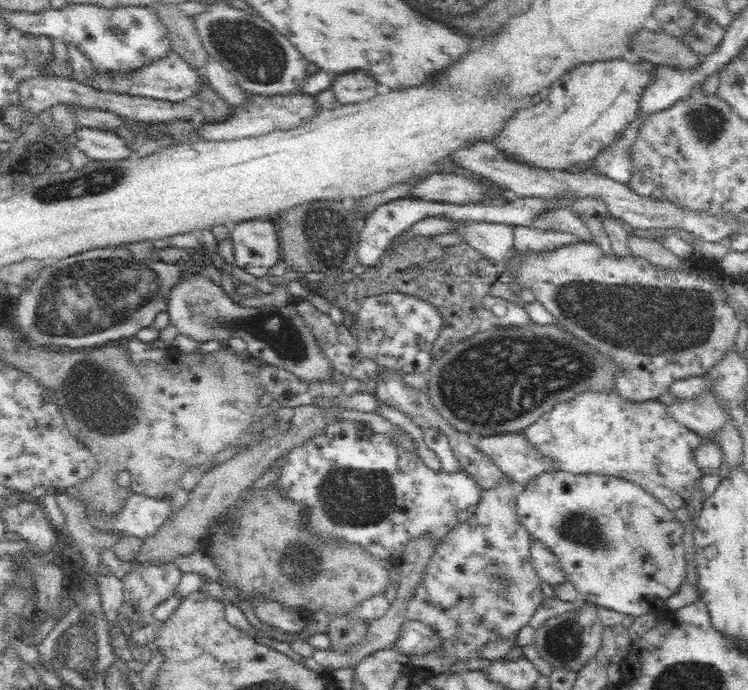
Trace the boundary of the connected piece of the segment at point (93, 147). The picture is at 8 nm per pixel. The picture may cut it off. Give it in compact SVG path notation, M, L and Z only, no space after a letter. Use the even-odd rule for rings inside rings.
M82 127L76 135L75 143L88 157L98 160L122 160L133 155L126 139L114 132Z

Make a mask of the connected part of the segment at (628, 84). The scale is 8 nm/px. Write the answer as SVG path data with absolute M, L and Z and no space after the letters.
M596 62L588 66L580 66L566 74L560 82L554 82L550 94L544 96L546 100L529 108L521 108L516 118L506 126L502 136L495 142L508 154L521 158L536 166L558 167L563 170L573 163L590 163L592 158L606 148L614 138L635 118L640 94L645 85L651 80L650 66L633 66L628 62Z

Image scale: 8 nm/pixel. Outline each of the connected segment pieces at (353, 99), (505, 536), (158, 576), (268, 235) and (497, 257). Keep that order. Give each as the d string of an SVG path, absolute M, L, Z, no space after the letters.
M352 70L336 76L332 90L342 104L364 102L376 96L378 82L364 70Z
M503 473L488 489L481 491L477 511L456 530L446 535L444 542L432 554L428 572L415 590L408 608L408 619L427 622L441 632L443 646L458 659L470 659L476 648L481 648L500 637L513 638L517 632L529 624L537 608L546 602L541 591L541 578L536 575L529 552L531 538L520 523L516 510L516 497L520 488Z
M166 564L166 566L140 566L134 572L129 572L123 580L123 592L125 599L119 608L117 622L121 631L128 639L134 631L140 630L148 623L155 620L154 612L160 604L164 604L170 596L174 595L180 586L181 569L178 564Z
M254 219L238 223L231 227L234 262L230 267L238 266L252 274L254 278L267 278L273 266L282 258L282 246L277 237L273 220Z
M473 222L458 223L458 232L465 235L464 241L492 262L500 274L508 270L515 252L515 226L506 223Z

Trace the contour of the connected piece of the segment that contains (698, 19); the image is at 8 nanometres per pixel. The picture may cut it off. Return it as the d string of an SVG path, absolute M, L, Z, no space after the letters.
M696 14L694 24L688 32L678 35L678 41L688 45L693 54L705 57L716 51L724 32L725 28L706 14Z

